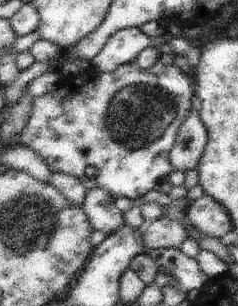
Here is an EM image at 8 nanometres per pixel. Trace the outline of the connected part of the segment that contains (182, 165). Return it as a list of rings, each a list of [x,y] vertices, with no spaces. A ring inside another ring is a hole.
[[[193,109],[189,120],[178,134],[177,144],[171,155],[172,163],[178,171],[187,175],[199,169],[209,144],[209,126],[202,119],[201,110]]]

